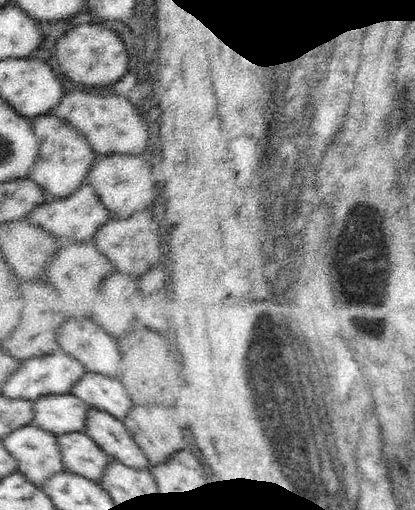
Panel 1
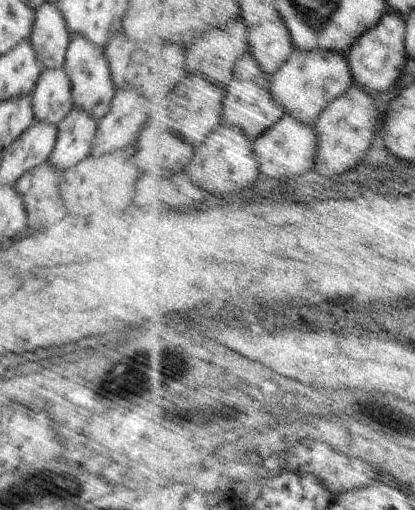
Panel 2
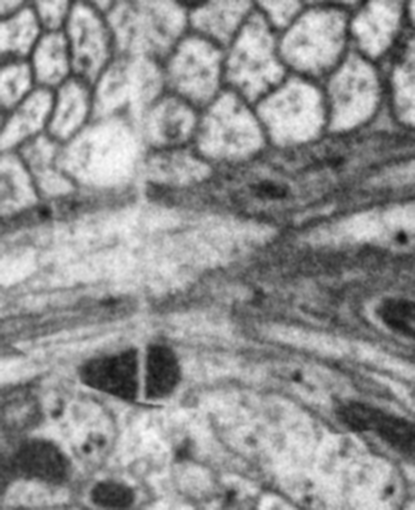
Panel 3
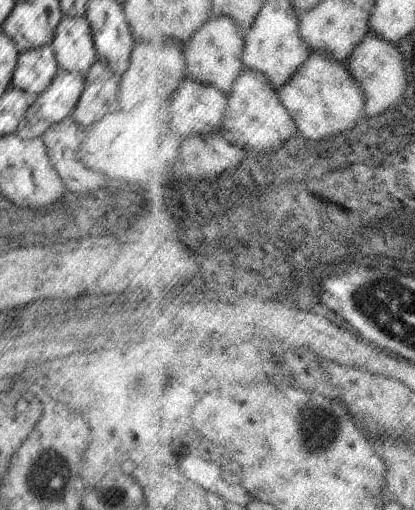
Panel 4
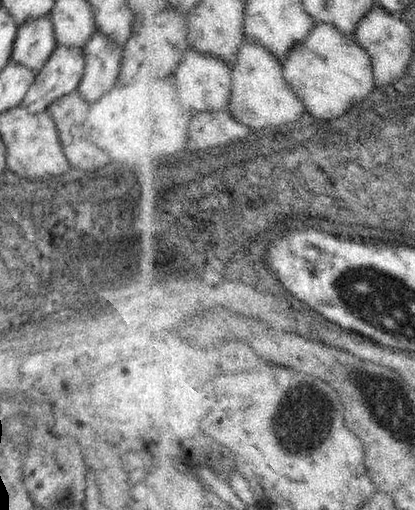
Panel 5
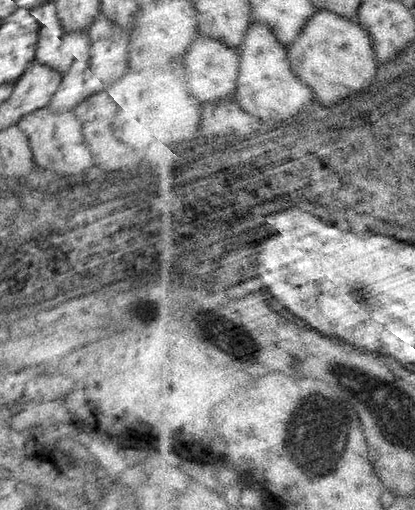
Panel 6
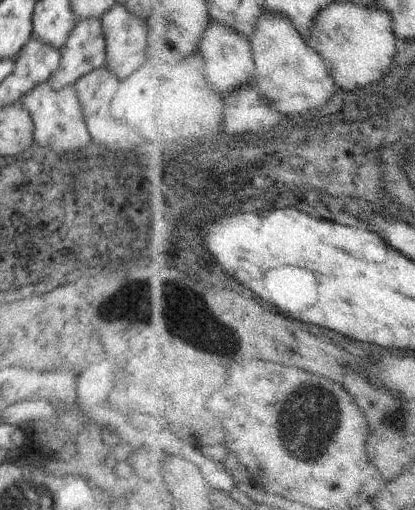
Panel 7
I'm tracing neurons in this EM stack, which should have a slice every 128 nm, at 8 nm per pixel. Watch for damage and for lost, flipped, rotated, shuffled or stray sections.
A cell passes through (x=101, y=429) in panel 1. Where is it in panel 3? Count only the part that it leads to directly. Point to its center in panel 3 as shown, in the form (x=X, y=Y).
(x=31, y=117)

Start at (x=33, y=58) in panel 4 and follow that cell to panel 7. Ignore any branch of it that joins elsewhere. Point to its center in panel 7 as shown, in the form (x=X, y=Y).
(x=54, y=20)

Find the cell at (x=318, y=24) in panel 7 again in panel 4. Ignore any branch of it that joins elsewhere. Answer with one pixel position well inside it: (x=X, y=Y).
(x=326, y=100)

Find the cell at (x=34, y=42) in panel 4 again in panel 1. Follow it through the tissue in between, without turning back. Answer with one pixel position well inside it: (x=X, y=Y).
(x=38, y=451)

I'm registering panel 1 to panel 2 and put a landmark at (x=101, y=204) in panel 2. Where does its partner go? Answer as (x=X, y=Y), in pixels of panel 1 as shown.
(x=154, y=360)

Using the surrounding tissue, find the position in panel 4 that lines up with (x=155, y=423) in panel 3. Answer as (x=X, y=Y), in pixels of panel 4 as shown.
(x=141, y=420)

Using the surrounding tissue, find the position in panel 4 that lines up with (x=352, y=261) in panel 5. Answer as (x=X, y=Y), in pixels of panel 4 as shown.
(x=360, y=270)

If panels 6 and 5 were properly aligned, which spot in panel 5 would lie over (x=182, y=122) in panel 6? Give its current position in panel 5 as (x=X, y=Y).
(x=183, y=120)

